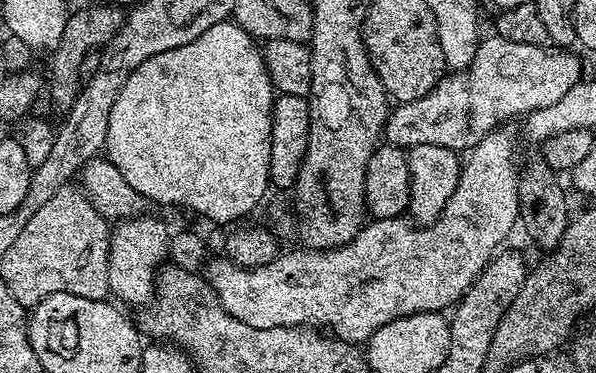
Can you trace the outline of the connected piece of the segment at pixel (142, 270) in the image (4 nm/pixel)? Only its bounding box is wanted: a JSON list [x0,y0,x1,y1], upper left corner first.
[108,218,170,304]

